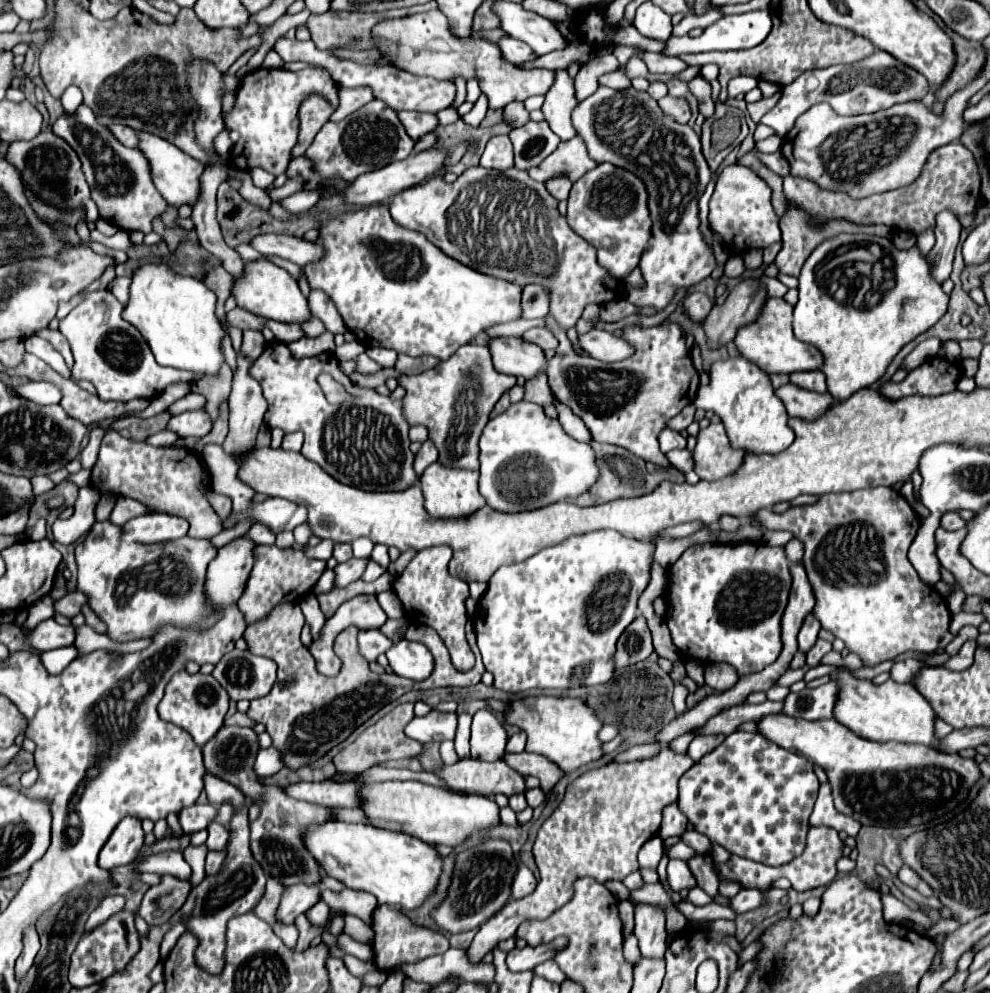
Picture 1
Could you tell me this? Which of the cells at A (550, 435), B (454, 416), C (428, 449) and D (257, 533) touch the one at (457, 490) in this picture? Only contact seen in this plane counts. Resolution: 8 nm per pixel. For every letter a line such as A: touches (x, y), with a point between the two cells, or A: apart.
A: touches (478, 487)
B: touches (457, 467)
C: touches (428, 466)
D: apart

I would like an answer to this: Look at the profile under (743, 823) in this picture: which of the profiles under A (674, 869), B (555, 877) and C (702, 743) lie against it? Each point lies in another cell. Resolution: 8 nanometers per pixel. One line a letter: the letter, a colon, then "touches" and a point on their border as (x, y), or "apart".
A: apart
B: touches (680, 778)
C: touches (711, 749)

